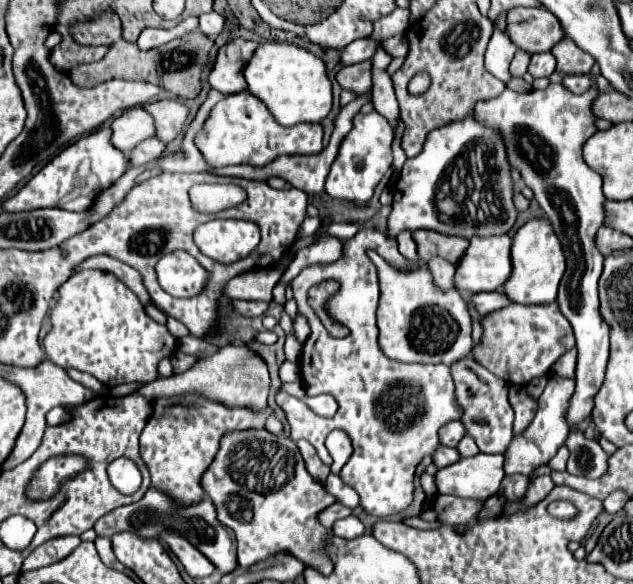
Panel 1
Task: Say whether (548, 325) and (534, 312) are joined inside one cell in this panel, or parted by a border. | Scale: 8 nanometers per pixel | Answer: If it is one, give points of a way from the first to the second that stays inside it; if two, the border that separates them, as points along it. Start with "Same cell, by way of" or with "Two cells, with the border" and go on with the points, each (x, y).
Same cell, by way of (542, 316)

